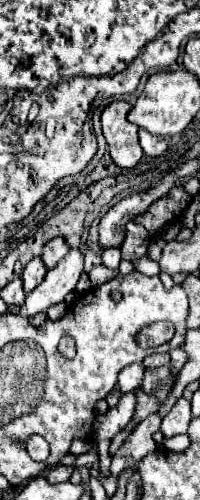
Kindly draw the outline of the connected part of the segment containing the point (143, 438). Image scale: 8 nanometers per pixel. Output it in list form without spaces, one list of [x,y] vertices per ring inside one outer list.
[[[154,412],[148,418],[144,418],[134,432],[128,436],[126,444],[118,448],[118,452],[112,456],[112,474],[119,476],[120,470],[136,466],[144,456],[154,452],[158,446],[152,438],[152,434],[160,428],[160,414]]]

